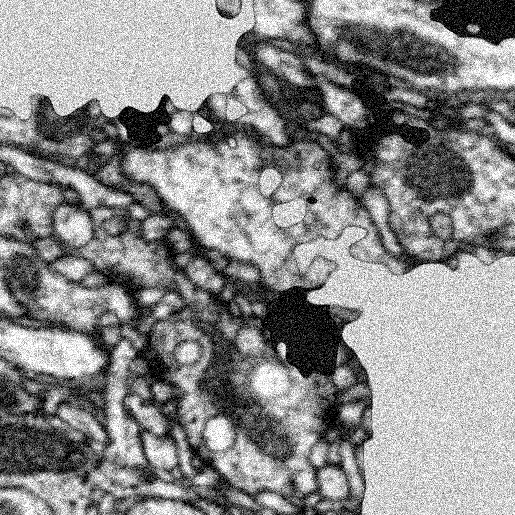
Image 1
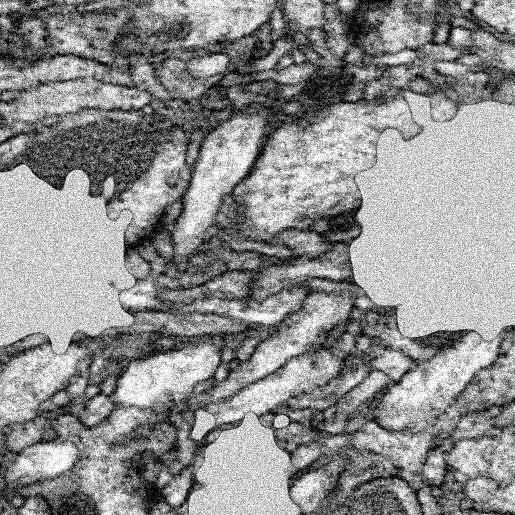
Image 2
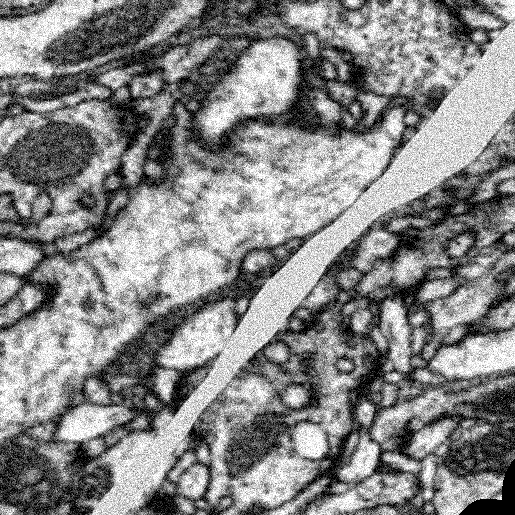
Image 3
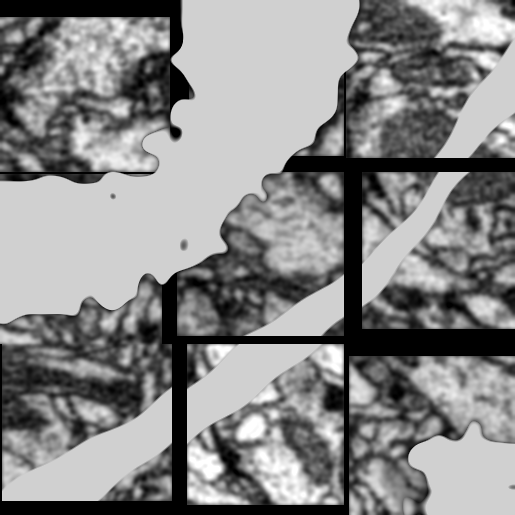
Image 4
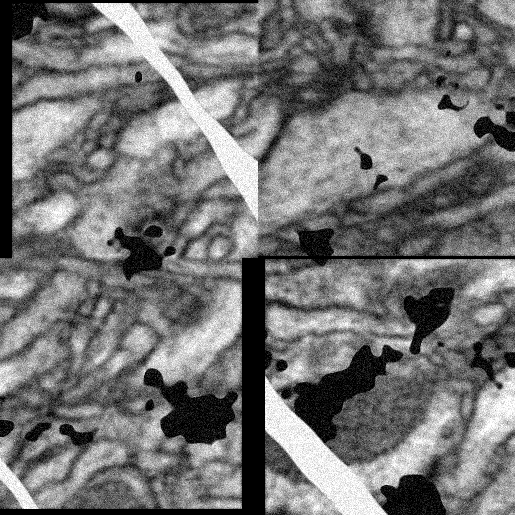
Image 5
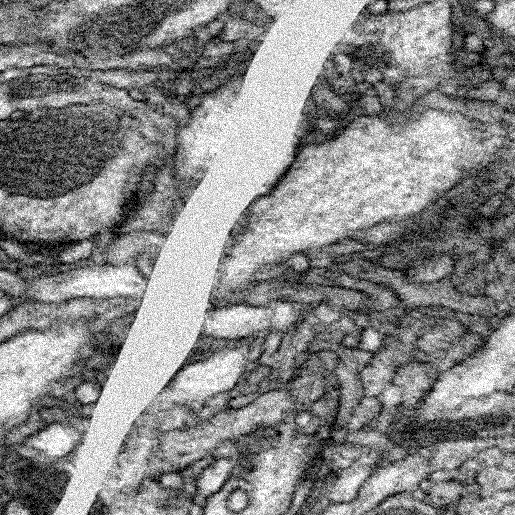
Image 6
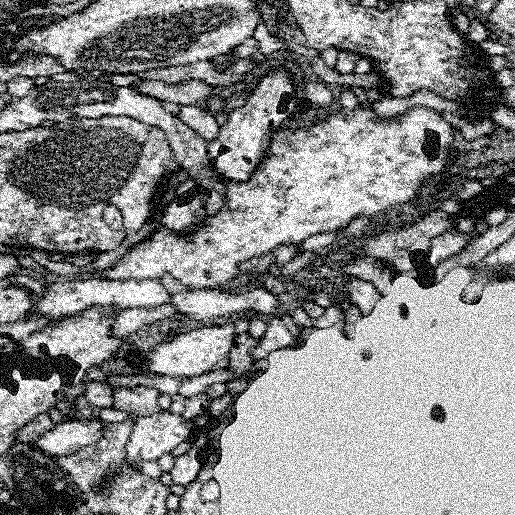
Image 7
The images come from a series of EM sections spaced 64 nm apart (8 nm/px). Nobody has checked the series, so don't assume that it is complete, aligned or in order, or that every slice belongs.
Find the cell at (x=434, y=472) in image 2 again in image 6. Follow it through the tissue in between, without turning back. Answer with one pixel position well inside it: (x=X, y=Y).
(x=442, y=496)

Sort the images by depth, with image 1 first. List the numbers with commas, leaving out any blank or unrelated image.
1, 3, 4, 7, 6, 5, 2

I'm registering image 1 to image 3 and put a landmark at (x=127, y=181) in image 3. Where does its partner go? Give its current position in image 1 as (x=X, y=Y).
(x=360, y=202)

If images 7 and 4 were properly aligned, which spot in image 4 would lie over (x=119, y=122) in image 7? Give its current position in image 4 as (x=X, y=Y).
(x=392, y=101)

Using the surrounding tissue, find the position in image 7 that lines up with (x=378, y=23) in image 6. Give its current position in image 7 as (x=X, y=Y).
(x=369, y=16)

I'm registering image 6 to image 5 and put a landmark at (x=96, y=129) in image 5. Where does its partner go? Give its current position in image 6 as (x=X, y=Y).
(x=80, y=364)

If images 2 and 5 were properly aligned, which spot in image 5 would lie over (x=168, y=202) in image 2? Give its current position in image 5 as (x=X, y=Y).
(x=442, y=453)

